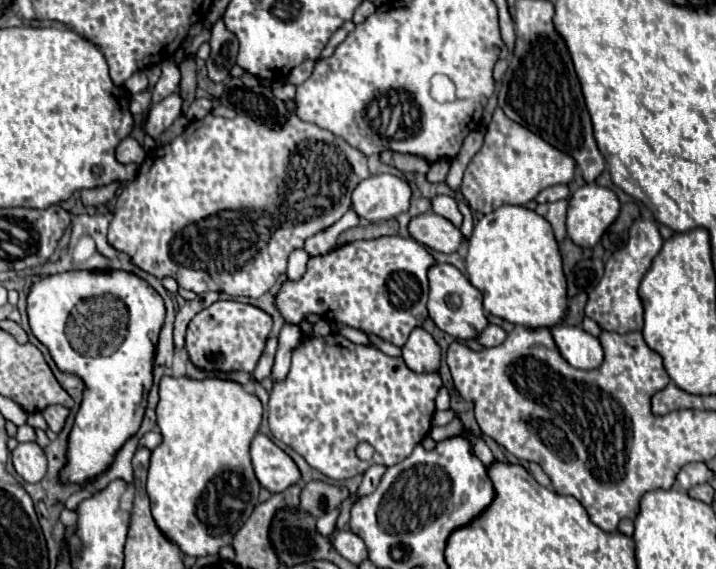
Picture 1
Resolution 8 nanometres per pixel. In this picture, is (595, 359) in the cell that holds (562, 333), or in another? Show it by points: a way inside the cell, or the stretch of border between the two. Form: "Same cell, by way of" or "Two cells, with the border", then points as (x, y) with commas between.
Same cell, by way of (594, 348)

